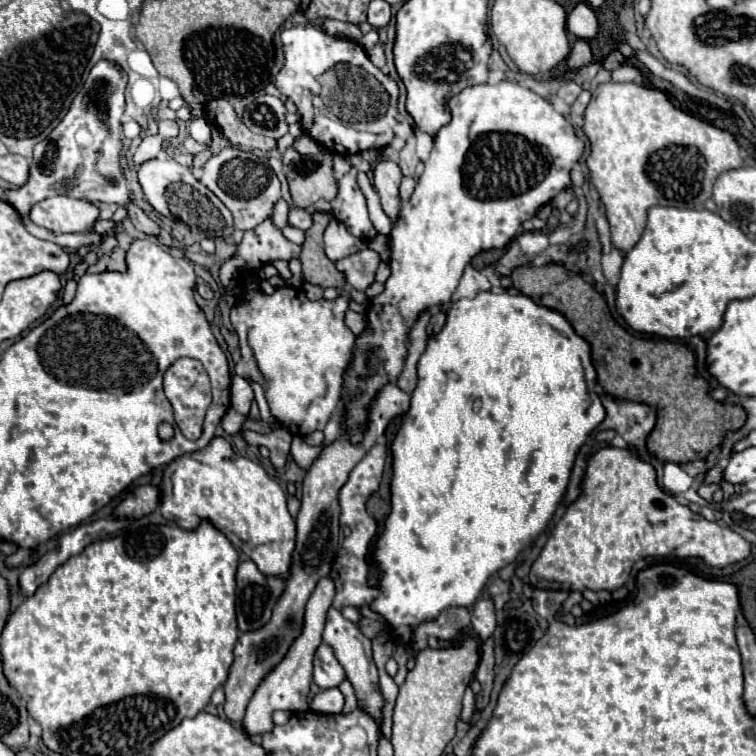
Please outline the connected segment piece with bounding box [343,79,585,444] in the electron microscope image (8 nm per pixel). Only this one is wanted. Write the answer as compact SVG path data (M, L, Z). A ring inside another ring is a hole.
M488 79L485 84L469 86L469 88L461 90L459 94L455 94L455 96L449 100L449 106L451 106L451 116L453 116L453 118L451 118L451 122L449 122L447 126L443 126L443 128L437 132L437 136L435 136L435 146L433 146L433 150L431 150L431 154L429 154L429 160L425 162L425 170L423 170L423 174L421 174L421 178L419 178L419 182L417 182L417 186L415 186L415 192L413 192L411 200L409 200L407 204L403 204L403 208L401 208L401 218L393 224L393 230L391 230L391 234L389 234L389 248L391 248L389 266L391 266L391 276L389 276L389 280L385 282L385 292L379 294L379 296L375 296L375 298L371 300L371 304L369 304L369 310L367 310L369 328L367 328L367 332L365 332L363 336L357 338L357 348L355 348L355 352L353 352L353 362L349 364L349 370L347 370L347 376L345 376L345 384L343 384L343 402L345 402L345 408L347 408L347 412L345 412L345 428L351 430L351 442L353 442L353 444L361 442L361 432L357 432L357 430L359 430L359 426L365 426L365 424L367 424L367 406L369 406L369 402L373 400L373 396L377 394L377 390L379 390L383 384L391 382L393 378L397 378L397 376L401 374L403 356L407 354L407 348L405 348L405 344L407 344L407 334L409 334L413 322L417 320L419 312L423 312L425 308L433 308L433 306L441 306L441 304L449 302L451 296L453 296L453 292L457 290L457 284L459 284L459 280L461 280L461 276L463 276L465 266L471 262L473 256L477 256L479 252L491 250L491 248L505 248L505 246L517 236L517 232L519 232L519 228L521 228L521 224L523 224L525 220L531 220L543 204L547 204L547 202L549 202L553 196L557 196L561 190L569 188L569 186L571 186L571 168L573 168L573 164L579 162L579 158L581 158L583 152L585 152L585 142L575 134L575 130L573 130L573 126L567 122L567 118L561 116L559 112L555 112L549 100L541 98L539 94L535 94L535 92L529 90L529 88L519 86L517 82L501 80L501 82L493 84L493 80ZM493 184L505 184L505 190L497 190L497 186L493 186Z

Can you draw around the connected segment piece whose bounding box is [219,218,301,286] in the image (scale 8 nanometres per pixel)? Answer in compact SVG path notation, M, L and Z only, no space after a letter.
M265 220L261 222L255 230L245 232L241 244L237 246L235 254L229 258L229 266L221 266L219 268L219 282L223 286L229 284L229 280L233 278L233 272L239 268L245 270L255 270L261 268L263 264L275 262L275 260L291 260L291 258L299 258L301 254L301 246L289 242L281 230L273 224L273 220Z

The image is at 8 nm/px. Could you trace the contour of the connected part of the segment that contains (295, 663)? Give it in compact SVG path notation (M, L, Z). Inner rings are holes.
M325 576L317 582L317 588L313 590L307 606L305 606L305 616L303 616L303 630L301 636L297 640L293 640L293 644L289 646L289 652L283 656L281 664L277 664L273 668L273 672L269 672L269 676L265 676L265 680L259 684L257 692L253 694L245 718L243 718L243 728L249 736L255 734L265 734L273 728L273 720L271 720L271 712L273 710L293 710L293 712L303 712L307 710L307 696L309 696L309 686L313 680L313 654L317 650L317 646L321 644L321 634L323 634L323 626L325 626L325 616L327 610L333 604L333 596L335 596L335 584L331 576Z

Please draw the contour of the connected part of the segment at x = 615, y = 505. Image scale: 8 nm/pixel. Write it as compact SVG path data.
M607 446L597 450L587 464L583 492L581 496L567 508L565 516L553 528L545 548L539 558L533 562L529 572L529 582L533 588L547 590L617 590L625 584L631 566L639 558L647 556L697 556L703 558L705 564L721 568L739 560L745 560L751 554L751 542L739 536L729 526L721 526L715 520L707 520L701 514L689 510L689 506L679 504L671 494L663 492L657 484L657 470L635 456L629 448Z

